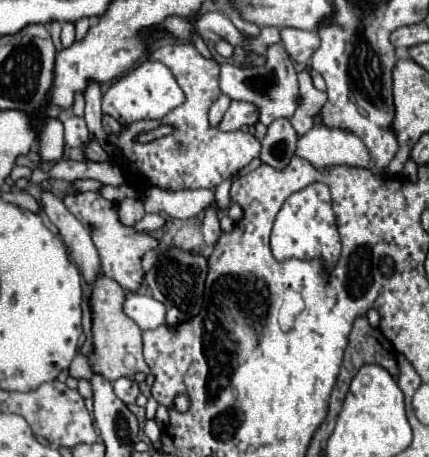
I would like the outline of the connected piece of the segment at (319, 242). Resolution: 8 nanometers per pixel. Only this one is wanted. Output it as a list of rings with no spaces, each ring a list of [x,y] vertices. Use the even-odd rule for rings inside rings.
[[[311,183],[305,189],[287,197],[287,201],[283,203],[273,223],[271,253],[277,261],[321,259],[323,271],[331,273],[331,269],[335,267],[341,255],[341,241],[339,241],[339,233],[335,225],[335,215],[331,209],[331,193],[327,185]]]

